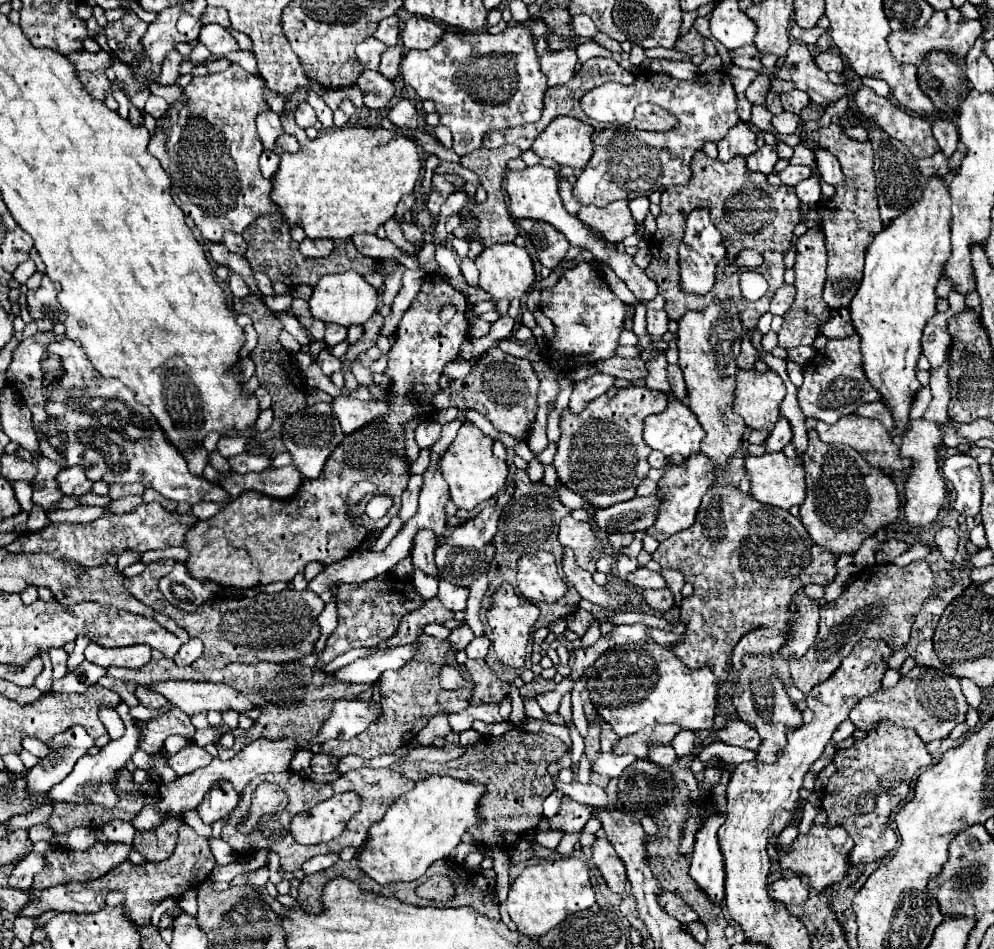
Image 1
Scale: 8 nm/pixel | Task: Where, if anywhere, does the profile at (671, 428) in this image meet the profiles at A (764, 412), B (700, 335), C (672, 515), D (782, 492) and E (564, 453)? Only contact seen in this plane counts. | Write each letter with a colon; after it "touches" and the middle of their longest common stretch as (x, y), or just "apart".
A: apart
B: touches (697, 421)
C: touches (688, 455)
D: apart
E: touches (643, 426)

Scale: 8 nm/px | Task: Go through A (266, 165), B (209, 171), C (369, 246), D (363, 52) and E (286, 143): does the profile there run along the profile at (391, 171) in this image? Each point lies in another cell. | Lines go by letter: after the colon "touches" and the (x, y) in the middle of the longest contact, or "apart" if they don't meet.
A: touches (277, 167)
B: touches (271, 198)
C: touches (362, 232)
D: apart
E: touches (291, 152)

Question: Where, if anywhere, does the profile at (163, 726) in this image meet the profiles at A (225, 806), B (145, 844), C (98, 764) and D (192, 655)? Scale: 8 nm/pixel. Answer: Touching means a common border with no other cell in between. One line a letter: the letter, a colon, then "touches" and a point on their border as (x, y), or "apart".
A: apart
B: apart
C: touches (137, 734)
D: apart

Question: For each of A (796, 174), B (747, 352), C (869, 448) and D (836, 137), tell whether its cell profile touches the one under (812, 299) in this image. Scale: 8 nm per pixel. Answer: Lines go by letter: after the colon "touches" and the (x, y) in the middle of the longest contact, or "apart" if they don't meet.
A: apart
B: apart
C: apart
D: touches (826, 269)

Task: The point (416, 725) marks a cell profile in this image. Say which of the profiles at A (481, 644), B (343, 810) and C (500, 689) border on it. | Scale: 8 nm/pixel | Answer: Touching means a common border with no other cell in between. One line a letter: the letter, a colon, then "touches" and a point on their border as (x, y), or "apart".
A: apart
B: apart
C: touches (468, 697)

